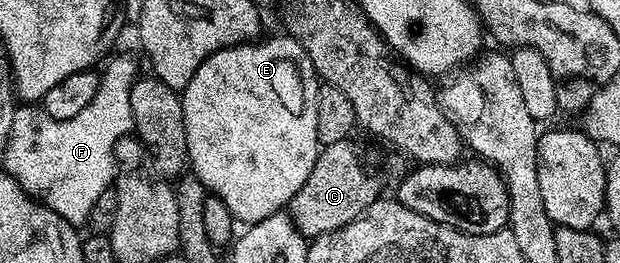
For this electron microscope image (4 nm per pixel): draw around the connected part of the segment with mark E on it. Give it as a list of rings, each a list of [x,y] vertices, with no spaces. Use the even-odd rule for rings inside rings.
[[[287,34],[272,36],[269,40],[264,39],[260,38],[255,42],[235,44],[210,54],[210,58],[206,58],[202,62],[202,66],[198,66],[194,78],[190,78],[190,82],[182,90],[186,146],[188,147],[188,164],[190,165],[191,175],[198,177],[202,186],[207,188],[211,195],[222,198],[222,202],[226,202],[226,210],[230,210],[232,217],[244,226],[257,224],[262,222],[262,218],[270,218],[275,212],[287,209],[288,203],[294,198],[294,194],[298,194],[298,190],[302,190],[302,182],[306,182],[306,178],[310,178],[310,170],[314,170],[314,162],[322,147],[318,138],[318,106],[316,105],[322,84],[306,54],[306,50],[293,36]]]

